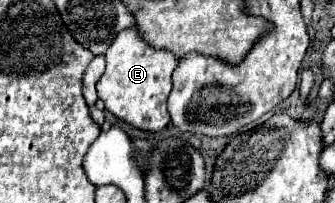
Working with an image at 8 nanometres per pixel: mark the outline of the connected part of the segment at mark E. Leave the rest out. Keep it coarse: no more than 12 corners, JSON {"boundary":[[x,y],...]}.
{"boundary":[[136,28],[110,44],[98,98],[122,122],[162,132],[178,64]]}

